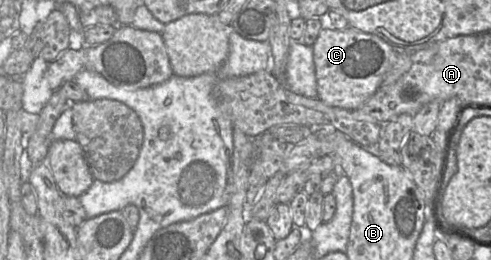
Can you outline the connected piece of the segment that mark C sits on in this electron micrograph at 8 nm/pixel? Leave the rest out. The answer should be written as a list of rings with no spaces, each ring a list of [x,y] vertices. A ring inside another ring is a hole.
[[[352,27],[321,29],[312,49],[318,99],[345,110],[357,110],[372,97],[395,62],[395,51],[388,43]]]

